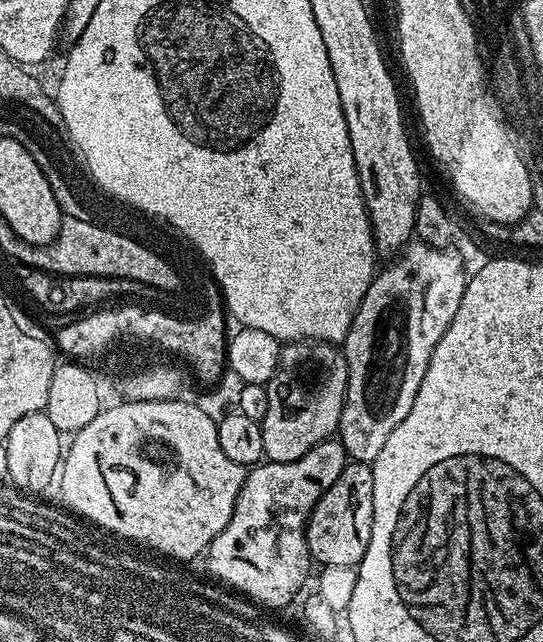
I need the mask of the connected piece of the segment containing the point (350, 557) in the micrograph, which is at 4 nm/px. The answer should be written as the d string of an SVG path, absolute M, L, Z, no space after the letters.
M349 462L338 474L338 482L318 498L306 526L308 554L317 565L356 568L370 546L374 526L374 474L371 464Z

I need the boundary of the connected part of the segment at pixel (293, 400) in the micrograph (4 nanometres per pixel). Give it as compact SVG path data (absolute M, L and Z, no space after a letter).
M294 340L281 347L280 364L266 387L266 418L260 421L265 457L274 464L294 462L339 429L348 393L348 363L335 344Z

